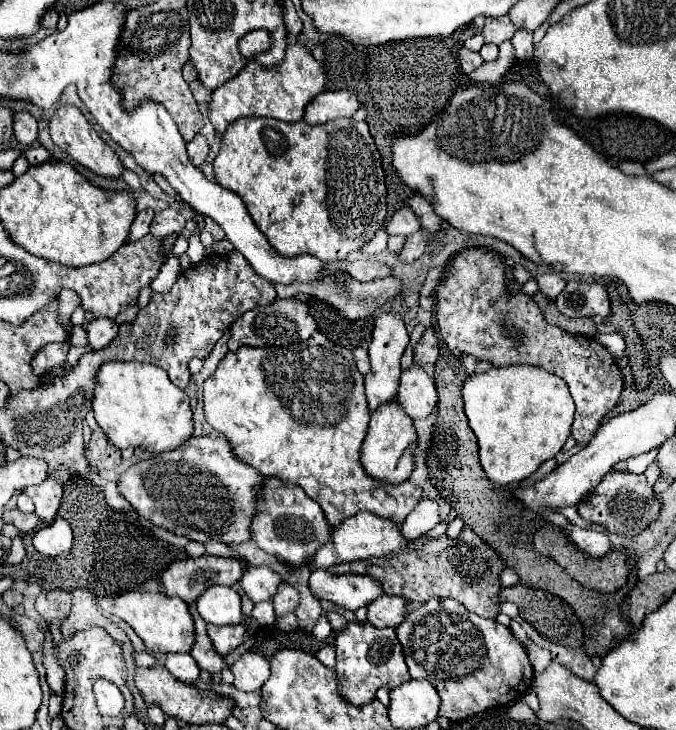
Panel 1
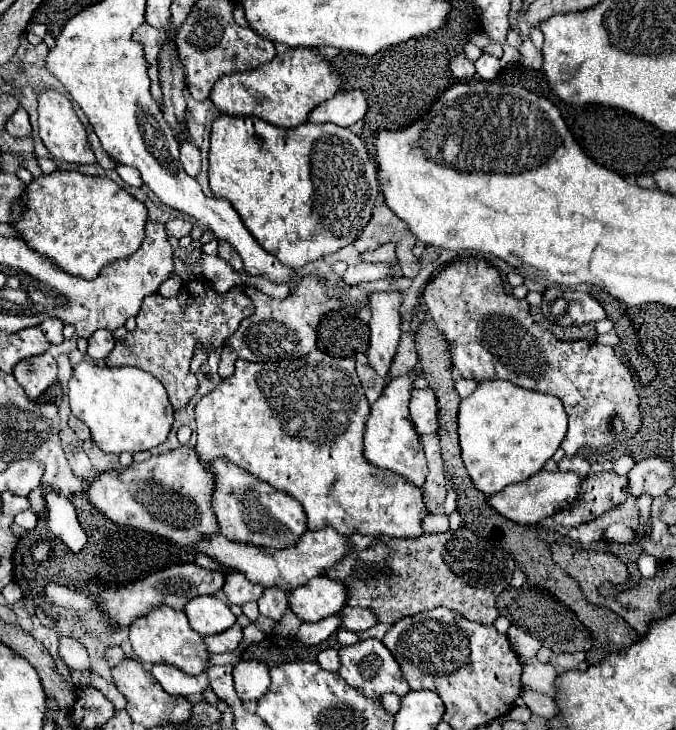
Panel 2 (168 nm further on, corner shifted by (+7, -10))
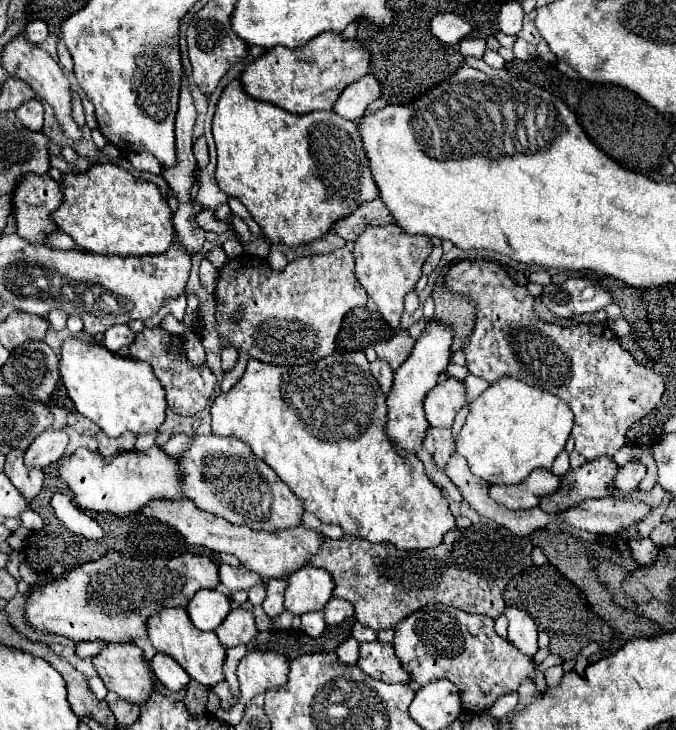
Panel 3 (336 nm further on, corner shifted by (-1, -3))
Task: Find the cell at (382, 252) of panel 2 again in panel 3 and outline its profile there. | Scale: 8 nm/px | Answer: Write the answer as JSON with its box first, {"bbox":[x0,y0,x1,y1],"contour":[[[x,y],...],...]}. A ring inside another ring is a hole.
{"bbox":[355,225,433,331],"contour":[[[381,225],[369,227],[357,241],[355,241],[355,277],[357,283],[367,291],[367,295],[375,301],[377,309],[381,311],[383,319],[393,331],[401,327],[403,315],[403,297],[415,289],[415,283],[421,277],[421,265],[429,257],[433,243],[425,235],[409,235],[399,225]]]}

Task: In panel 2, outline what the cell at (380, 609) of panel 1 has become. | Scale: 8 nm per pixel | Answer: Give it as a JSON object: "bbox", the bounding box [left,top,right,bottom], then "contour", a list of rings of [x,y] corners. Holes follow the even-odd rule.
{"bbox":[337,606,375,632],"contour":[[[345,606],[341,612],[337,612],[337,616],[341,620],[341,626],[347,630],[353,630],[353,632],[365,632],[371,626],[375,626],[375,616],[367,608]]]}

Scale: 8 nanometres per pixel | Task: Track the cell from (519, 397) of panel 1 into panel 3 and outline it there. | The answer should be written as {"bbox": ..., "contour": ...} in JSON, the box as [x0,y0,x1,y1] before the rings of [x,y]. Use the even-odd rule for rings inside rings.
{"bbox":[457,377,573,485],"contour":[[[503,377],[491,383],[485,393],[471,403],[471,411],[465,419],[465,425],[457,437],[457,453],[467,459],[469,469],[485,479],[491,485],[513,485],[521,483],[533,469],[543,467],[551,469],[555,457],[563,451],[573,429],[573,411],[567,403],[551,393],[545,393],[537,387],[531,387],[523,381]]]}

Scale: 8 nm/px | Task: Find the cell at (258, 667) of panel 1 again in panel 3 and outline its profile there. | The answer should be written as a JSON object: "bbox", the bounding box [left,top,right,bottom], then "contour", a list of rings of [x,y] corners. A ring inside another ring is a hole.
{"bbox":[237,651,289,703],"contour":[[[249,651],[237,667],[237,677],[241,685],[241,701],[249,703],[259,693],[281,687],[287,681],[289,661],[271,651]]]}

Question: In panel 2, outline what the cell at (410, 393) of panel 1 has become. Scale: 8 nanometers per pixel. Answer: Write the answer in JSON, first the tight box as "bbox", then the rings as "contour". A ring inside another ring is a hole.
{"bbox":[411,388,439,434],"contour":[[[431,388],[413,390],[411,394],[411,422],[419,434],[433,434],[439,430],[437,398]]]}

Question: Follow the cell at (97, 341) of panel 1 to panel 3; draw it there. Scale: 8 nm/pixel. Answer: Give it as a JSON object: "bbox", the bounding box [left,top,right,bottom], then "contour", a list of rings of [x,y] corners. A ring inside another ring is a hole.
{"bbox":[103,325,135,351],"contour":[[[115,325],[115,327],[109,327],[105,331],[105,339],[103,339],[103,345],[109,349],[109,351],[119,351],[121,347],[127,347],[131,345],[135,339],[135,333],[127,327],[127,325]]]}

